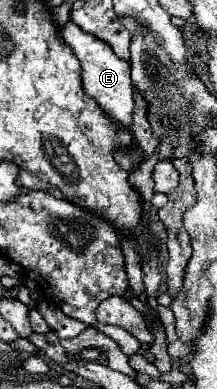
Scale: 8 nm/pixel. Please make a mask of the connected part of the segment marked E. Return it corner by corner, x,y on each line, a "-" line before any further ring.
69,22
65,28
59,30
61,38
65,40
67,46
71,46
71,50
75,52
75,56
81,62
83,68
83,90
87,96
95,98
97,104
103,108
103,112
121,128
125,128
127,132
131,132
131,124
133,124
133,108
135,108
135,100
133,100
133,86
131,86
131,78
129,78
129,62
121,60
115,56
115,52
111,50
109,44
105,44
103,40
95,38
93,34
83,32
77,24

